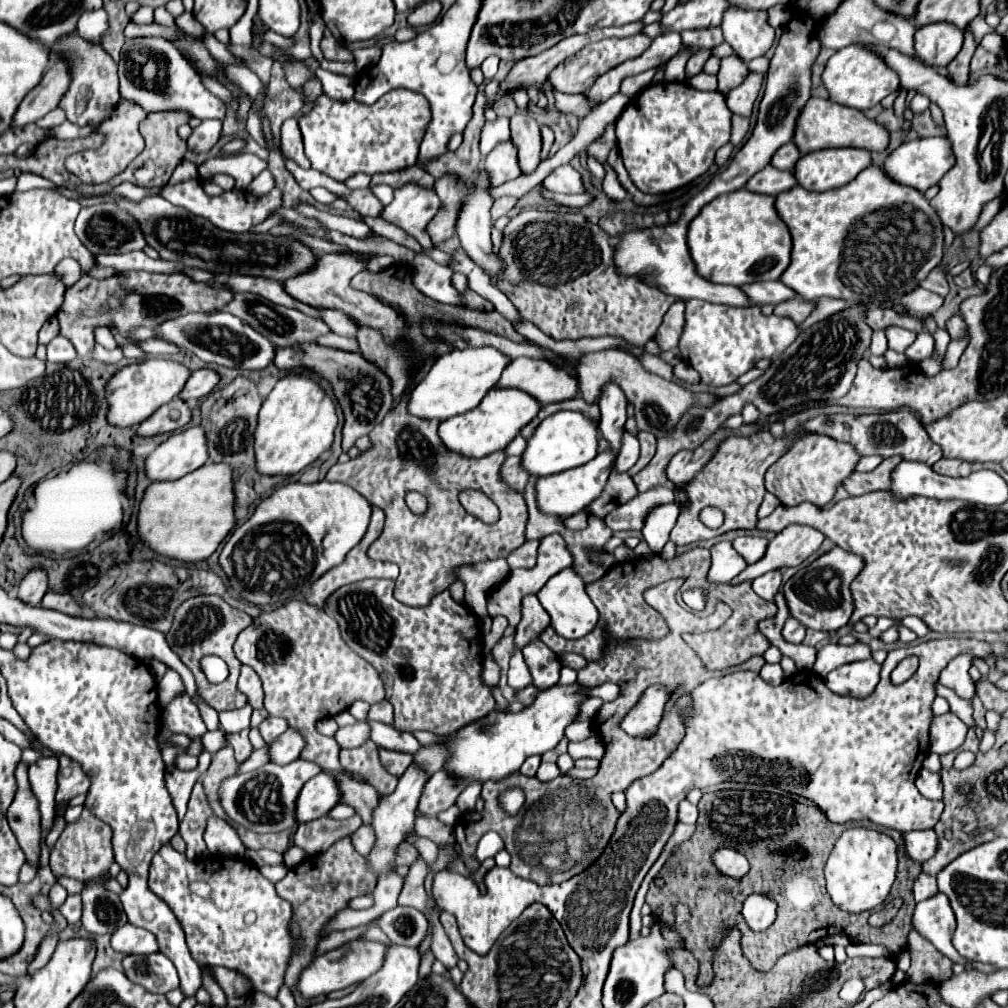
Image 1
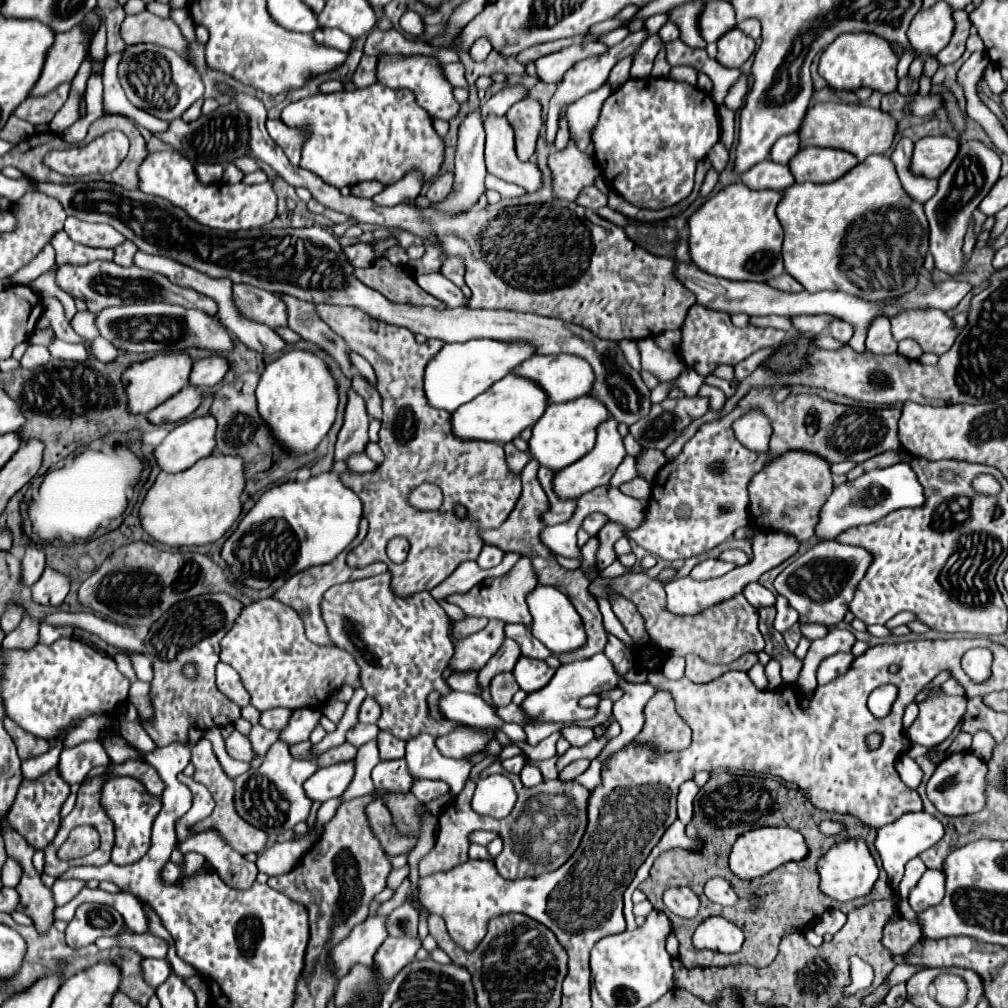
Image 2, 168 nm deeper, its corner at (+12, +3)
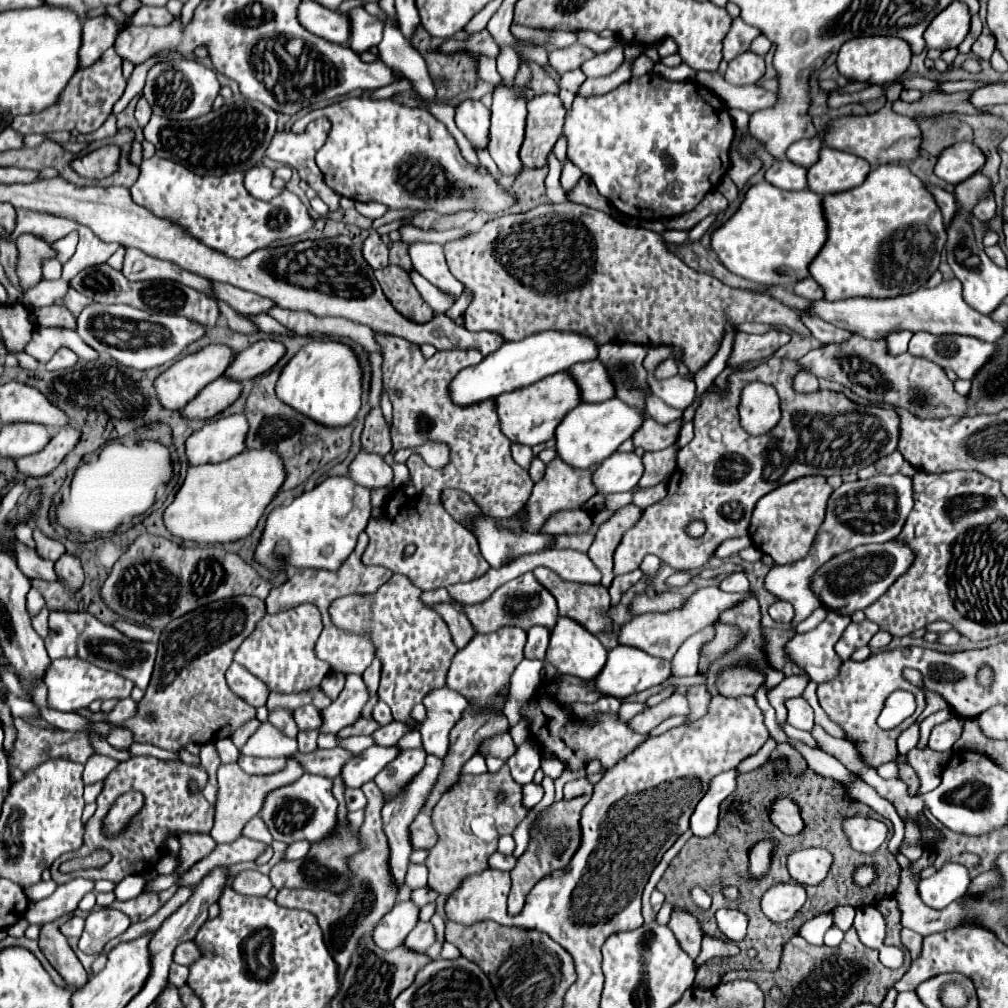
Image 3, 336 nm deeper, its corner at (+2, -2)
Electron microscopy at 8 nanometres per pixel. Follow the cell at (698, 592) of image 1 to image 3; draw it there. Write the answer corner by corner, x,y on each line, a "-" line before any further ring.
715,586
701,588
693,596
689,596
687,606
683,606
683,610
675,610
675,614
641,614
639,618
625,622
617,634
617,640
623,646
633,646
633,648
639,648
651,656
671,660
675,656
675,652
679,650
679,646
691,634
717,622
717,618
723,610
727,610
729,606
735,606
735,602
741,602
745,596
749,596
749,594
727,594

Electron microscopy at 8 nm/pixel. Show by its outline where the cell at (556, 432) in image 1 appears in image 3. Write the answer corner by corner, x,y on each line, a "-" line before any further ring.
619,398
605,400
599,404
587,404
583,402
563,422
559,424
559,430
555,434
557,440
557,454
563,462
567,462
573,468
589,468
595,462
603,462
609,458
625,440
629,440
641,426
643,426
645,414
639,408
627,406

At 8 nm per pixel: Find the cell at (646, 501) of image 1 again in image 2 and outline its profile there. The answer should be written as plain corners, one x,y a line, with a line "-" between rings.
591,513
591,515
587,515
585,521
583,521
583,529
585,529
589,535
597,535
605,523
609,523
609,517
607,517
607,515
603,515
603,513

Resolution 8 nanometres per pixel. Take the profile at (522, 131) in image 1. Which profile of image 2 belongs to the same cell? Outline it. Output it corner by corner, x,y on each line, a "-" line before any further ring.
521,99
507,111
507,121
515,131
515,147
517,157
521,161
529,161
529,157
535,153
535,143
539,137
539,131
543,129
541,123
541,105
535,99

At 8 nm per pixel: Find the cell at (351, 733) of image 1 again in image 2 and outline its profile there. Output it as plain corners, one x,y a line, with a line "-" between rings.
357,723
355,727
351,727
351,729
347,731
347,741
349,741
351,745
361,747
363,743
373,741
373,739
377,737
377,733
379,733
379,727
377,727
377,725
363,725
363,723

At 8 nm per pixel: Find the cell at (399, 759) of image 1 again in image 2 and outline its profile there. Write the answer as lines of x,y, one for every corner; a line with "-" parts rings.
395,759
395,761
381,761
373,767
373,783
381,791
407,793
413,779
409,777
405,759

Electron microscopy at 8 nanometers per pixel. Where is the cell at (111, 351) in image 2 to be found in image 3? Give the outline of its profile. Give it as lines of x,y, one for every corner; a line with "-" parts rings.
35,328
31,334
29,344
23,348
29,356
33,356
37,362
45,364
51,360
51,356
59,348
69,348
75,352
81,360
97,360
97,352
87,346
73,330
69,328

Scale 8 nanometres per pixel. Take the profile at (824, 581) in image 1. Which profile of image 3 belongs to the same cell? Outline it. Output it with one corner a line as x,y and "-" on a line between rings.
897,540
885,544
859,546
851,552
831,558
831,562
821,566
815,574
813,590
825,608
837,610
841,614
853,614
855,610
863,610
871,606
879,596
883,596
889,590
889,586
909,570
913,558
915,556
911,548

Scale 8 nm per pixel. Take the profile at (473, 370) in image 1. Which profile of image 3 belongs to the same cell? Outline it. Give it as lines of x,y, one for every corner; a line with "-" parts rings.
547,330
547,332
527,336
519,342
503,342
501,348
485,356
485,360
479,366
461,370
461,374
455,376
455,382
451,382
451,398
459,406
483,402
487,398
497,398
503,392
511,392
511,390
529,386
533,382
539,382
547,376
565,372
577,362
595,360
597,354
599,354
597,342
577,332

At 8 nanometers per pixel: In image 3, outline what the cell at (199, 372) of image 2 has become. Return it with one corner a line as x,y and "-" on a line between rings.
275,340
255,342
247,350
237,354
237,358
233,358
225,376
235,378
239,382
261,376
269,372
283,356
285,356
285,346
281,342

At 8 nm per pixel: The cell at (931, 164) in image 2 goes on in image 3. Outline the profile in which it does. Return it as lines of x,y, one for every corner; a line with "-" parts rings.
957,142
941,152
935,174
949,184
959,184
979,172
985,164
985,154
973,142

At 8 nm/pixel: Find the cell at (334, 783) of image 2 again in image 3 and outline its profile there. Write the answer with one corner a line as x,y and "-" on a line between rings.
371,746
363,754
353,756
343,766
343,782
347,788
361,788
365,782
373,780
389,762
399,754
397,746

